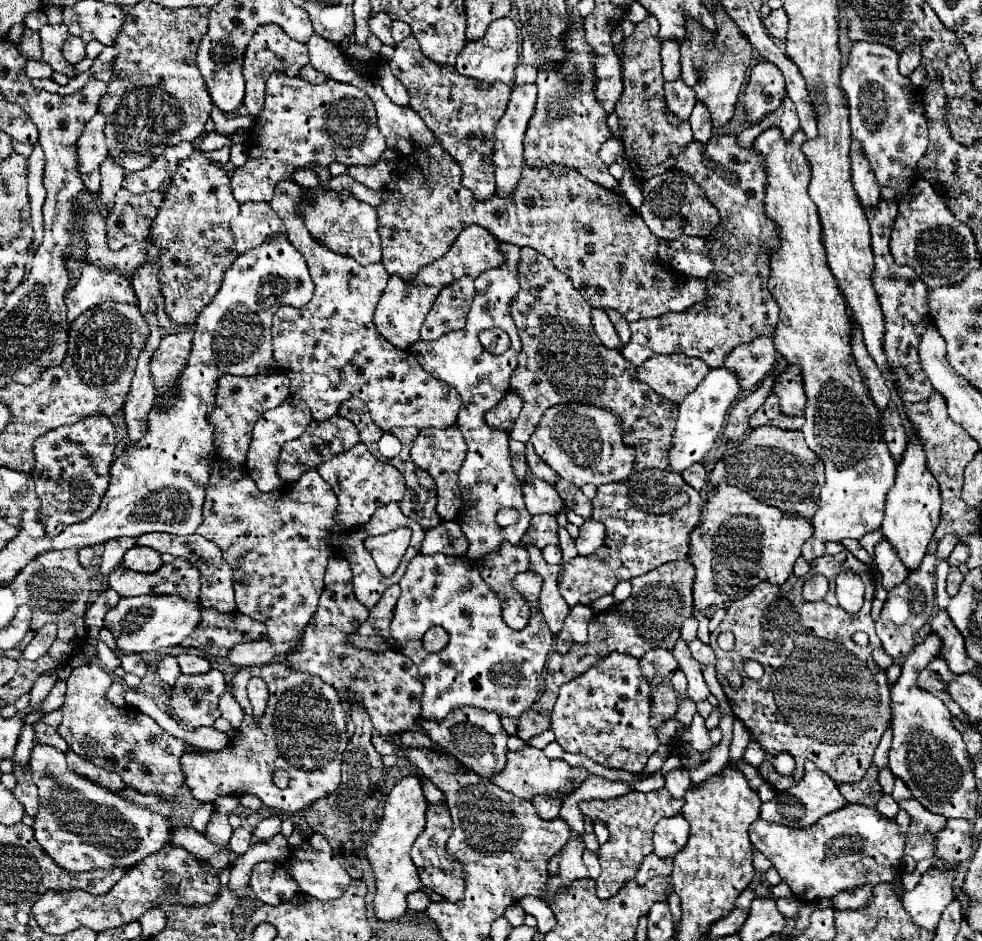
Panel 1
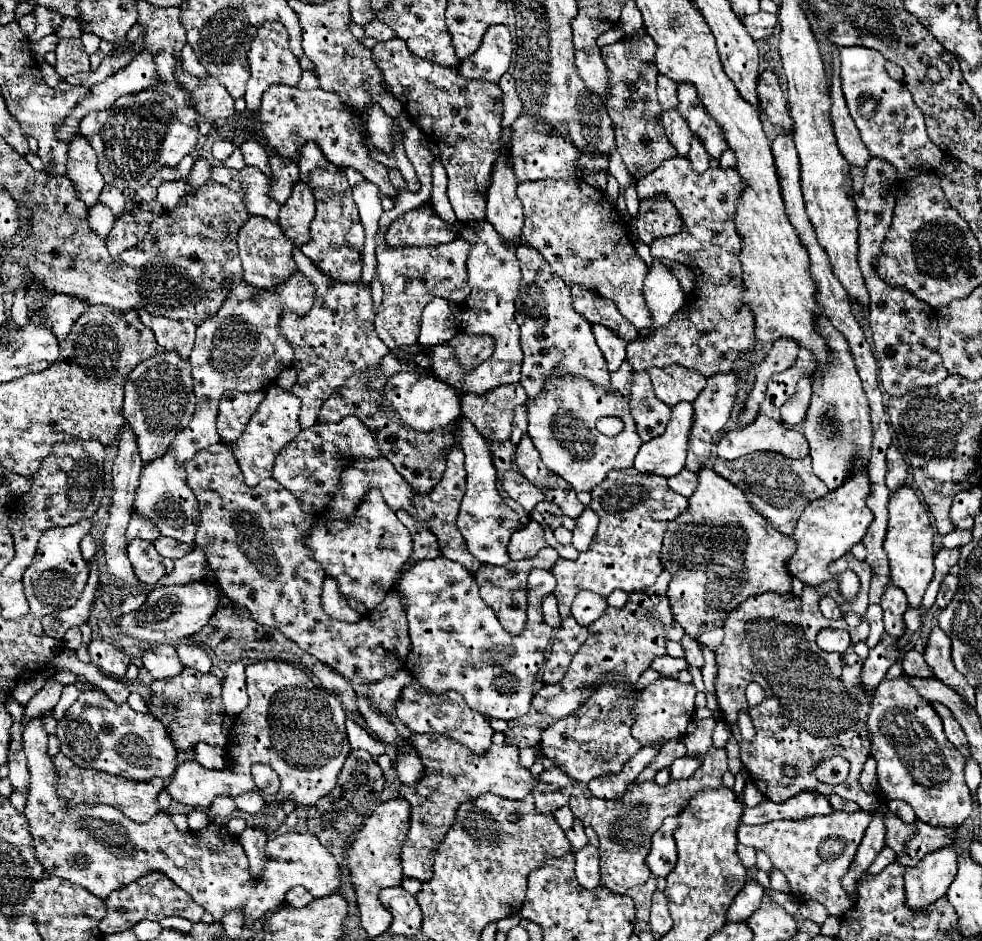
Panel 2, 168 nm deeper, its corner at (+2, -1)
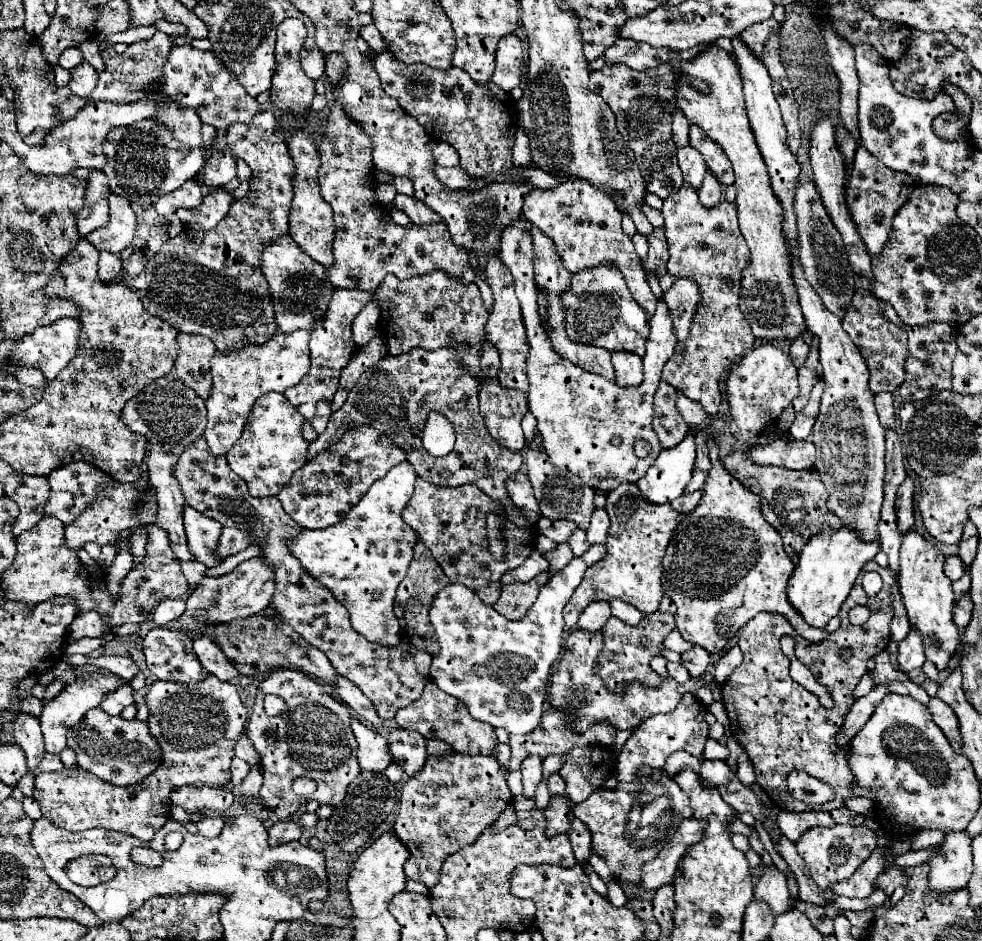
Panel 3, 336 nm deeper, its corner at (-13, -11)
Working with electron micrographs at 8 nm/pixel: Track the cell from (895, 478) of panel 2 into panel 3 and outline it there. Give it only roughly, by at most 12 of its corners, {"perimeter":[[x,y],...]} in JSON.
{"perimeter":[[906,478],[896,494],[898,530],[914,528],[914,480]]}

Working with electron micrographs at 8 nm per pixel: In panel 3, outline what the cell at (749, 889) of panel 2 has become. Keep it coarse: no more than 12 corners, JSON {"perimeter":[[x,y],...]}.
{"perimeter":[[764,868],[754,898],[768,902],[774,916],[794,908],[786,876]]}

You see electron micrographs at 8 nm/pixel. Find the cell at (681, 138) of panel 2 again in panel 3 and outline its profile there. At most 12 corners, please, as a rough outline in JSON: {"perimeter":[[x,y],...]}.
{"perimeter":[[692,146],[678,150],[684,182],[700,190],[704,158]]}

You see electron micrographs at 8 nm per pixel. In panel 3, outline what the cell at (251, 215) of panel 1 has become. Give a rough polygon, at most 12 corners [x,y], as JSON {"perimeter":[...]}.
{"perimeter":[[288,234],[262,252],[280,332],[308,330],[334,286]]}

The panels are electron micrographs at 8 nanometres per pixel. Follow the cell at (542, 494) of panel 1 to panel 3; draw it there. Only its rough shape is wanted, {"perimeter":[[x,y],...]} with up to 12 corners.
{"perimeter":[[526,474],[508,476],[506,490],[520,508],[540,512]]}

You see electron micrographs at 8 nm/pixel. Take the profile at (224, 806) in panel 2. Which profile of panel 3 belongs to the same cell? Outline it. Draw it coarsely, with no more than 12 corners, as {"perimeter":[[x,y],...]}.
{"perimeter":[[258,766],[244,778],[240,790],[242,800],[252,800],[262,786]]}

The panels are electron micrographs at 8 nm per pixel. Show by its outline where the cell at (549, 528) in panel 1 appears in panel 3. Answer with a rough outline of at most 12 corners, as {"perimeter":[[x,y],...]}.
{"perimeter":[[534,550],[522,566],[508,570],[502,584],[528,582],[548,570]]}

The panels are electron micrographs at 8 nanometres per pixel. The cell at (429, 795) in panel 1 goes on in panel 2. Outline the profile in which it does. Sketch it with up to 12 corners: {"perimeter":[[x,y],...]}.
{"perimeter":[[415,750],[397,756],[397,776],[415,784],[425,776],[425,766]]}

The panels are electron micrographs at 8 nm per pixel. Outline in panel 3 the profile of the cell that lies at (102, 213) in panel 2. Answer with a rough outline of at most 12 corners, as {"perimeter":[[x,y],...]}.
{"perimeter":[[100,254],[98,278],[112,284],[122,276],[120,256]]}

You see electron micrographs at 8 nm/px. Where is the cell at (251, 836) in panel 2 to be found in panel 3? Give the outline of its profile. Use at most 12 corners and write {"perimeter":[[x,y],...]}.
{"perimeter":[[294,820],[276,822],[270,844],[276,846],[300,840],[302,826]]}

